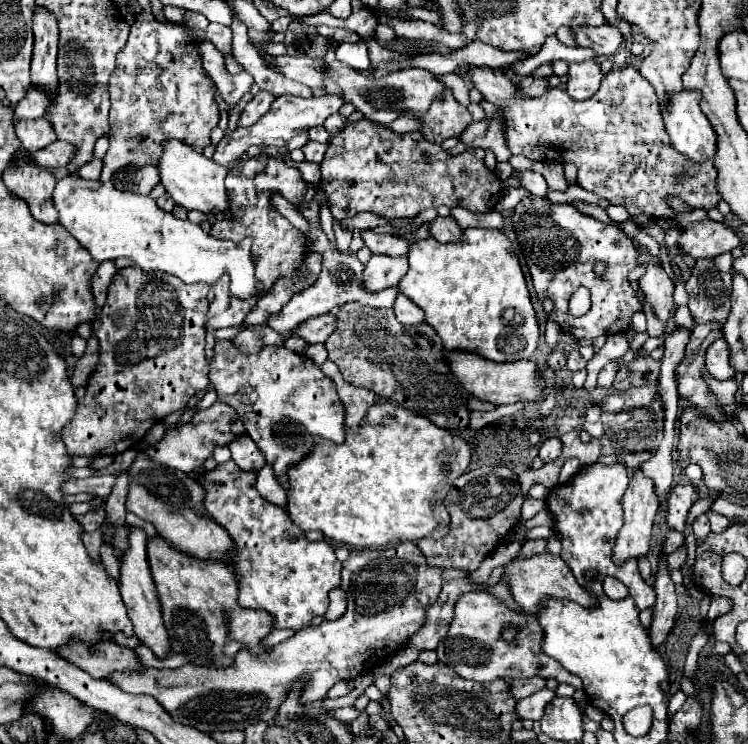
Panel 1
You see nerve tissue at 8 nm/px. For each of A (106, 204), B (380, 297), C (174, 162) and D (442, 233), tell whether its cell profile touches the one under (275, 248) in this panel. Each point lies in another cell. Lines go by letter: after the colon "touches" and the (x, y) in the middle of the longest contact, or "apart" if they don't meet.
A: touches (250, 254)
B: touches (308, 242)
C: touches (225, 188)
D: apart

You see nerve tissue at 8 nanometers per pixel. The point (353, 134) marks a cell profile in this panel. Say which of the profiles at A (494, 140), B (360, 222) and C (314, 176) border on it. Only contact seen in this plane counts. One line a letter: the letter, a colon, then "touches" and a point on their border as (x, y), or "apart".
A: touches (477, 148)
B: touches (366, 211)
C: touches (320, 171)

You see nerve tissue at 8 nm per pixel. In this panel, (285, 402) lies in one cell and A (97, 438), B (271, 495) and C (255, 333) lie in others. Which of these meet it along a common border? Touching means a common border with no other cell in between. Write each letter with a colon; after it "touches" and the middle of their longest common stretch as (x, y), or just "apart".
A: touches (208, 372)
B: touches (274, 474)
C: touches (255, 352)

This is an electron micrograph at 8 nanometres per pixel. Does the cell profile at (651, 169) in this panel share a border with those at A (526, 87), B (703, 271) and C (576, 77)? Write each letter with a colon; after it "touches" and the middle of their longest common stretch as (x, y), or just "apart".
A: touches (530, 95)
B: apart
C: touches (586, 97)

